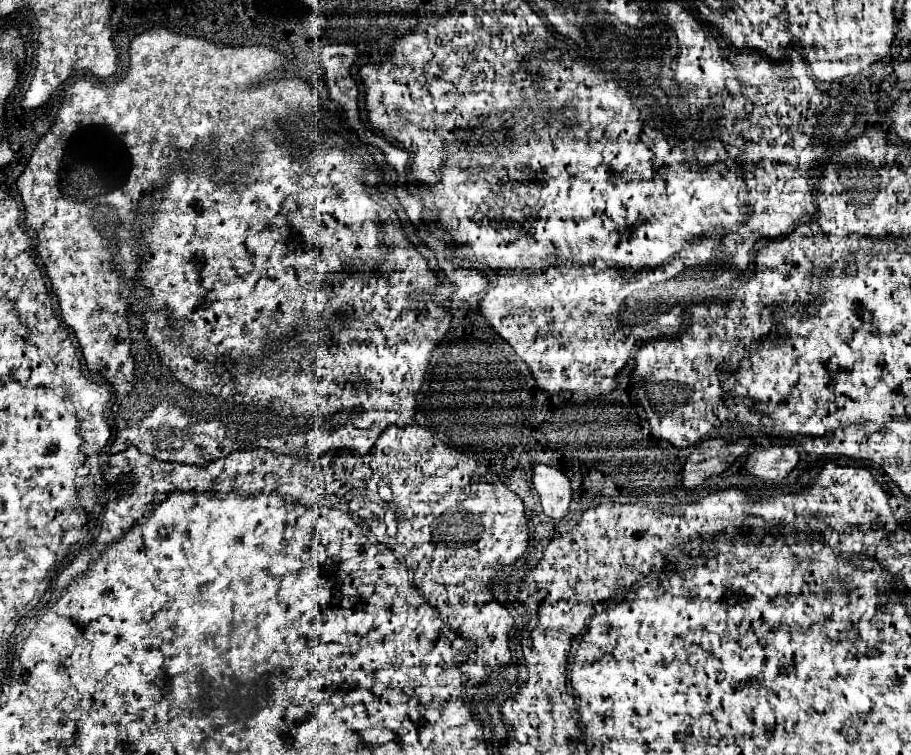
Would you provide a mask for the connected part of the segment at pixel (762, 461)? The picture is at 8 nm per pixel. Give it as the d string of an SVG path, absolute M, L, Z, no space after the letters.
M774 445L768 449L754 449L748 455L746 469L768 483L768 477L780 479L798 463L798 451L792 445Z

